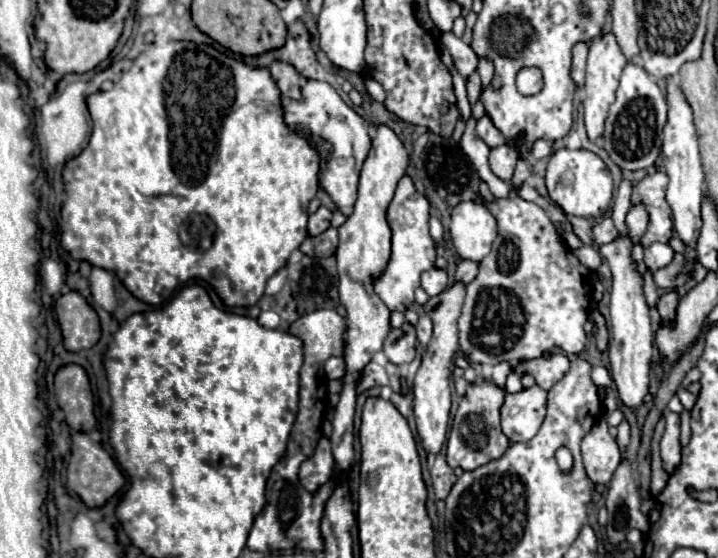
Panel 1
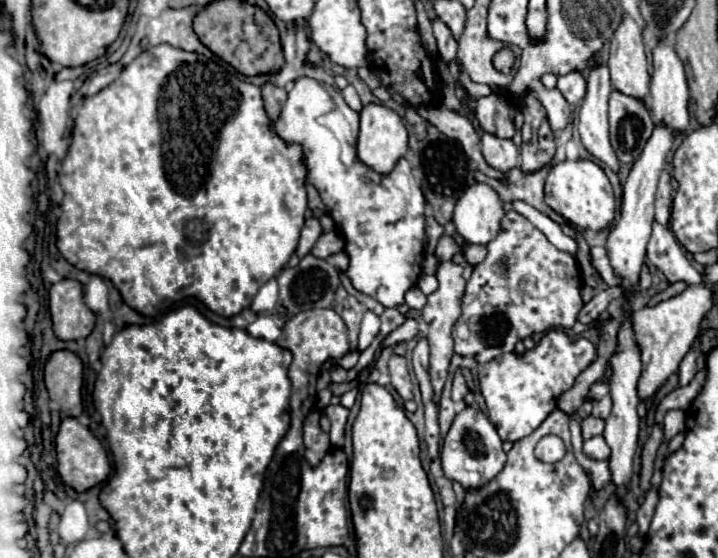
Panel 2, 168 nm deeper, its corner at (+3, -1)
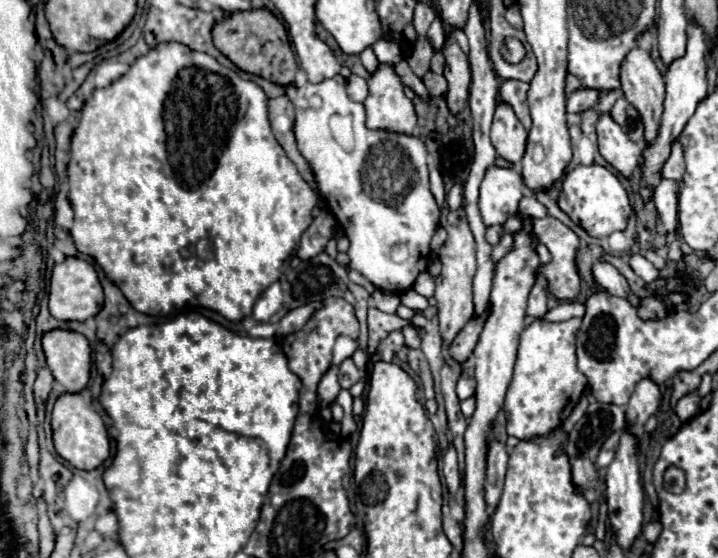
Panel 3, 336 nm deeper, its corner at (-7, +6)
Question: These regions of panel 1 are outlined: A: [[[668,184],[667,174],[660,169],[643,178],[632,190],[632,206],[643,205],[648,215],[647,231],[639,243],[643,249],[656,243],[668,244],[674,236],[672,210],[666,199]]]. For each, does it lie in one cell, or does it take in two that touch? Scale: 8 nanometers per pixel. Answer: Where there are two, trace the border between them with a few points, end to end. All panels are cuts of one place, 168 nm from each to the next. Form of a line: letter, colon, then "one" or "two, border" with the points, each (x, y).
A: one

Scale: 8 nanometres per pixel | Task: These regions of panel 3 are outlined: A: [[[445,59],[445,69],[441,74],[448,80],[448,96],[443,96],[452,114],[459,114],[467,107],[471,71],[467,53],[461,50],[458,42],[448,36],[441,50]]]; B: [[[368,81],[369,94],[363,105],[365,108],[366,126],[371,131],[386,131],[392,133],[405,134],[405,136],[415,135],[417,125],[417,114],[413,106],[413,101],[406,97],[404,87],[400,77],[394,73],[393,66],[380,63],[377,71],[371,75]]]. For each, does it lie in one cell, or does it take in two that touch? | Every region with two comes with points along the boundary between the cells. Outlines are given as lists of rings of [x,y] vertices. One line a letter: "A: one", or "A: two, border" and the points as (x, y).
A: one
B: one

